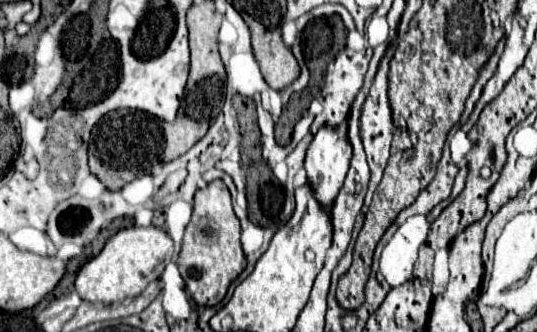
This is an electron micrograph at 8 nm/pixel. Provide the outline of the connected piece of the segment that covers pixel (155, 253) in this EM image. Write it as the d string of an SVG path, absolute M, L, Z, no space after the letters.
M156 226L124 228L106 242L98 256L88 260L80 268L76 276L76 292L80 294L82 300L88 302L120 304L126 298L138 296L150 282L158 280L166 264L172 260L172 256L174 244L164 230Z

